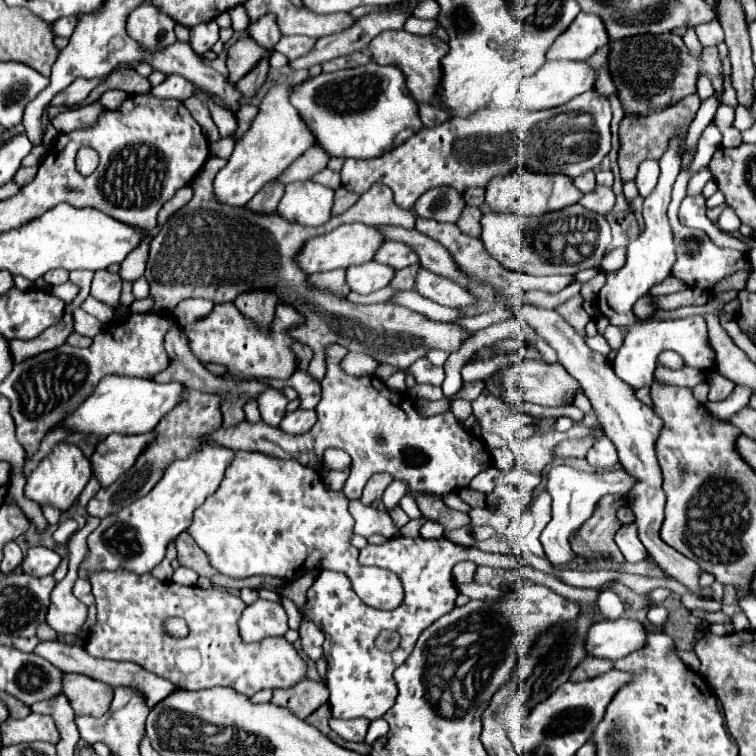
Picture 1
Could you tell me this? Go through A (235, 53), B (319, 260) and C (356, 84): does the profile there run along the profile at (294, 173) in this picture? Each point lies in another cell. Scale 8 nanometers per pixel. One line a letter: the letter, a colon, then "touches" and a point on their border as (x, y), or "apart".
A: apart
B: apart
C: touches (323, 149)

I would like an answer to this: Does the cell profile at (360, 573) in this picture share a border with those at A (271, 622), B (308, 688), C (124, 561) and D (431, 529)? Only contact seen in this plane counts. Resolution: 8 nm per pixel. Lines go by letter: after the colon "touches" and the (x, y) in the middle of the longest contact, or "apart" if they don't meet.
A: apart
B: apart
C: touches (213, 492)
D: apart

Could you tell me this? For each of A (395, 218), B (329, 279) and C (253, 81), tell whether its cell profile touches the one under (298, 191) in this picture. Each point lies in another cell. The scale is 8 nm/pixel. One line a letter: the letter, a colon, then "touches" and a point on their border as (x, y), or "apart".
A: touches (299, 224)
B: apart
C: apart

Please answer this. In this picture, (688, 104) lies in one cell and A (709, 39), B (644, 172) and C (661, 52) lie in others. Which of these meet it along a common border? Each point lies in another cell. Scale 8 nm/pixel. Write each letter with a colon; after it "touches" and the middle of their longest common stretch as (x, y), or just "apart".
A: apart
B: touches (640, 163)
C: touches (660, 110)

